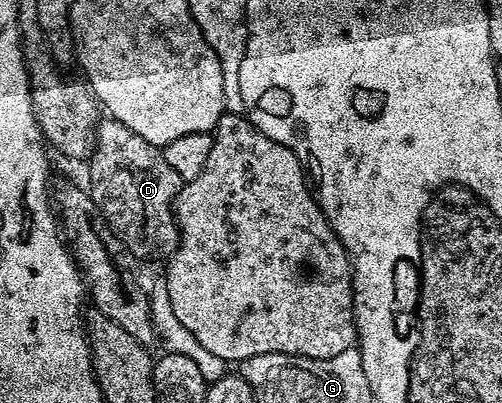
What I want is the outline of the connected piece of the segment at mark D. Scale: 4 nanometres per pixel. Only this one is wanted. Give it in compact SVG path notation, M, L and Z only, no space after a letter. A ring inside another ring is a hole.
M101 119L97 122L97 138L88 165L87 188L93 194L97 210L130 253L138 259L146 257L149 263L161 263L172 257L181 241L173 202L183 182L168 165L164 152L147 143L143 135L135 135L131 127L112 119Z

